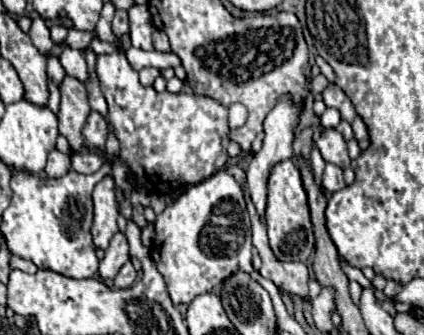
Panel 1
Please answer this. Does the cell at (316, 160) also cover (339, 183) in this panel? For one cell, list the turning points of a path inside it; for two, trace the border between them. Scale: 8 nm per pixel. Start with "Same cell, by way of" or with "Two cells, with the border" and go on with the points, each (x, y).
Two cells, with the border (322, 187), (320, 178), (322, 177), (326, 163)

